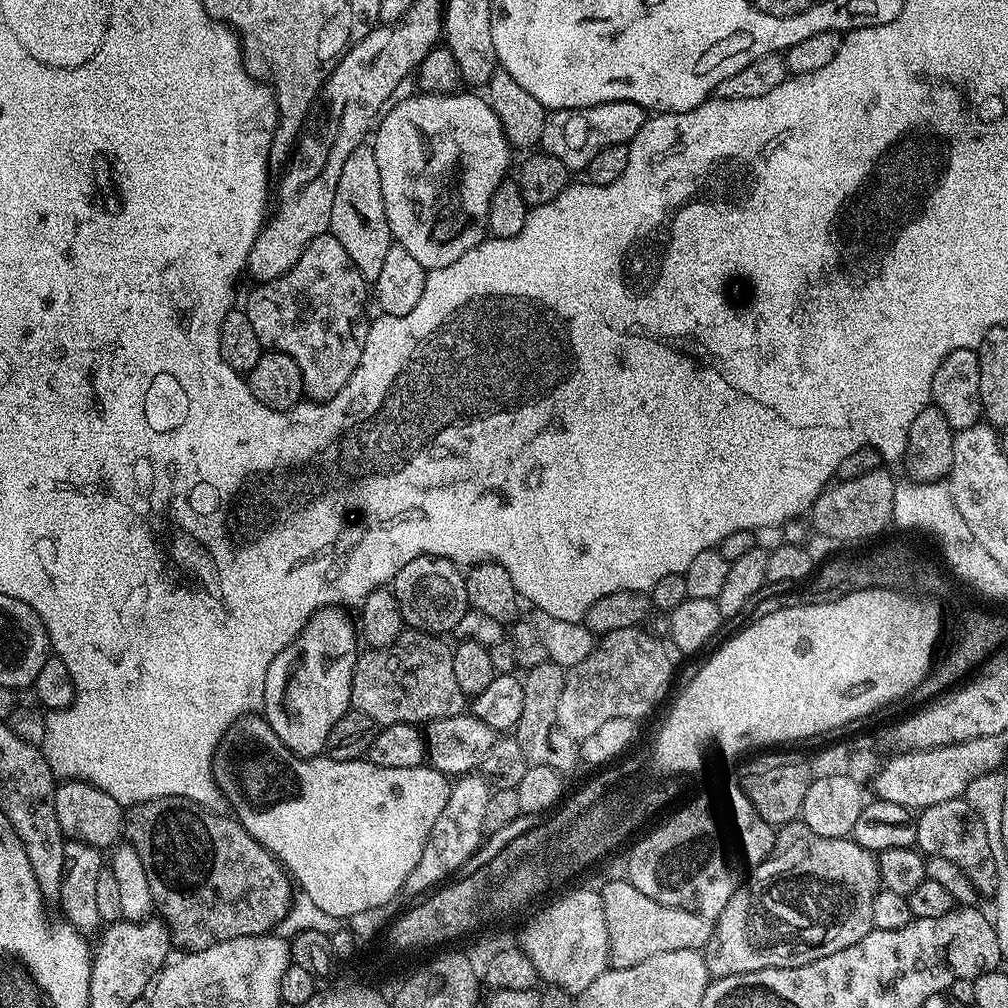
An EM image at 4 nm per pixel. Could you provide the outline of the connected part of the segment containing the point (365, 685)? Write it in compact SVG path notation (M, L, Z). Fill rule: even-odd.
M405 630L392 644L381 648L368 648L368 656L357 655L350 682L351 707L366 714L377 726L394 723L424 726L447 716L461 715L466 708L466 697L462 690L458 690L458 682L454 679L452 648L440 640L443 639L439 635L430 632Z

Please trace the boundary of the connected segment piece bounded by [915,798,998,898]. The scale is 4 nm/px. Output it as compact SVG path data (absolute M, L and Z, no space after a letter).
M961 798L950 802L938 802L938 806L923 809L916 821L915 847L920 850L932 848L928 849L931 855L950 858L955 864L962 866L966 878L974 882L981 897L995 897L998 886L998 862L994 858L986 826L968 800Z

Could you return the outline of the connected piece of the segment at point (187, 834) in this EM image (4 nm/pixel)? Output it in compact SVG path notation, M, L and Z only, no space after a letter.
M167 796L131 805L124 817L123 835L140 855L155 911L168 926L173 949L197 952L223 940L271 933L292 904L294 884L284 865L231 815L220 817L181 796Z

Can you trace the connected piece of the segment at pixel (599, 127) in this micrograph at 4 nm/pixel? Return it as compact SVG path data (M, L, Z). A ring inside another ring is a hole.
M606 102L605 104L595 104L589 108L557 108L548 112L546 126L542 126L539 147L554 158L558 158L558 162L562 162L569 170L576 170L576 168L584 170L587 169L590 158L594 158L594 154L598 154L598 150L615 144L631 144L632 139L638 134L638 130L642 130L645 119L646 109L634 102Z

